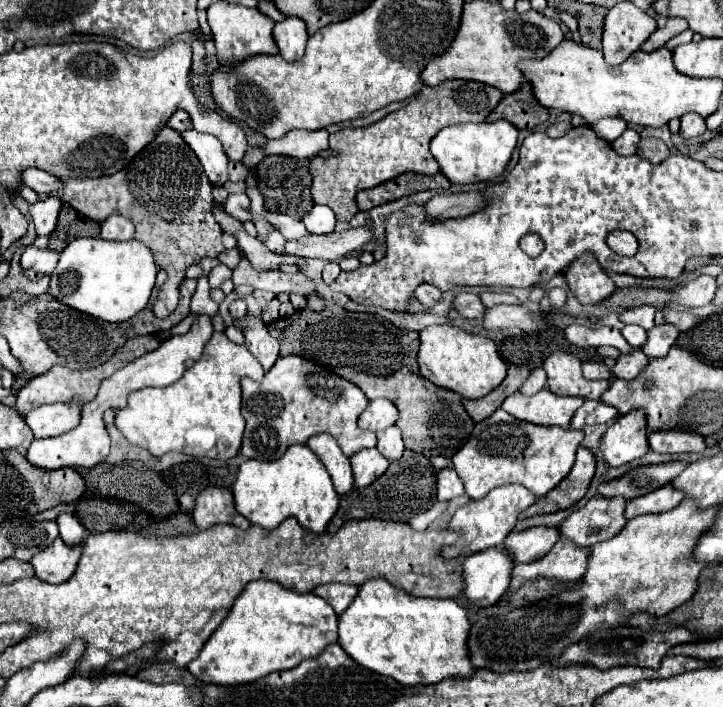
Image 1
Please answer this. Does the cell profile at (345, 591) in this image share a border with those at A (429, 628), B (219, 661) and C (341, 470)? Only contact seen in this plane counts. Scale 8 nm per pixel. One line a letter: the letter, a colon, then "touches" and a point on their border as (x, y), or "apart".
A: touches (351, 602)
B: touches (326, 601)
C: apart

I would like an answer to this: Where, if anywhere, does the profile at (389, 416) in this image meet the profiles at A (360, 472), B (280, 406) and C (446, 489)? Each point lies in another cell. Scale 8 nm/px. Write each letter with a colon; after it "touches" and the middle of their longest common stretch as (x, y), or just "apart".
A: apart
B: touches (362, 427)
C: apart

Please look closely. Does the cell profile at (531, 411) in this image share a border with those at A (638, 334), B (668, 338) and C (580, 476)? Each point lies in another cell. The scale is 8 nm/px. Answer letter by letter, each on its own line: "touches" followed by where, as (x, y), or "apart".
A: apart
B: apart
C: apart

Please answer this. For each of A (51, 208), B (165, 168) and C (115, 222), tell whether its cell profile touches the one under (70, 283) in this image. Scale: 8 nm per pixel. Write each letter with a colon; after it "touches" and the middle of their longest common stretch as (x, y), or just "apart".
A: apart
B: touches (150, 250)
C: touches (115, 240)

